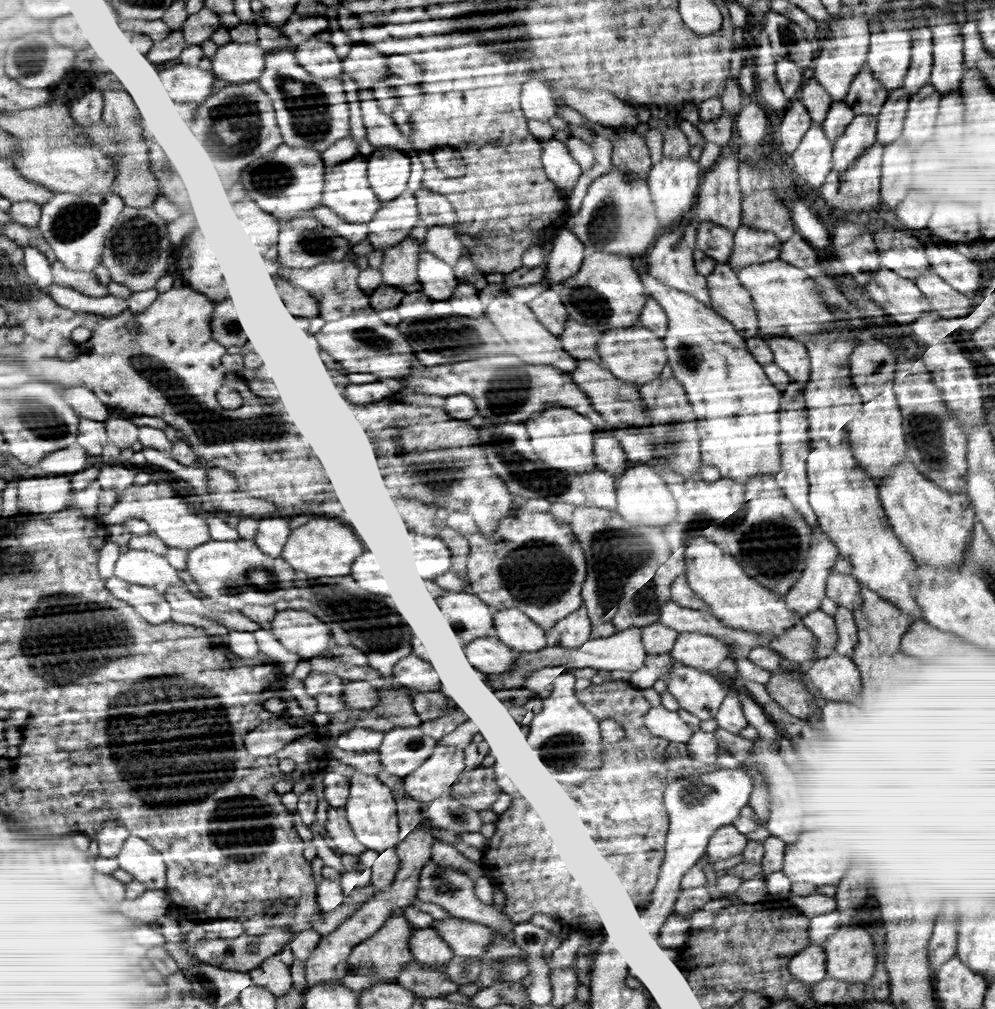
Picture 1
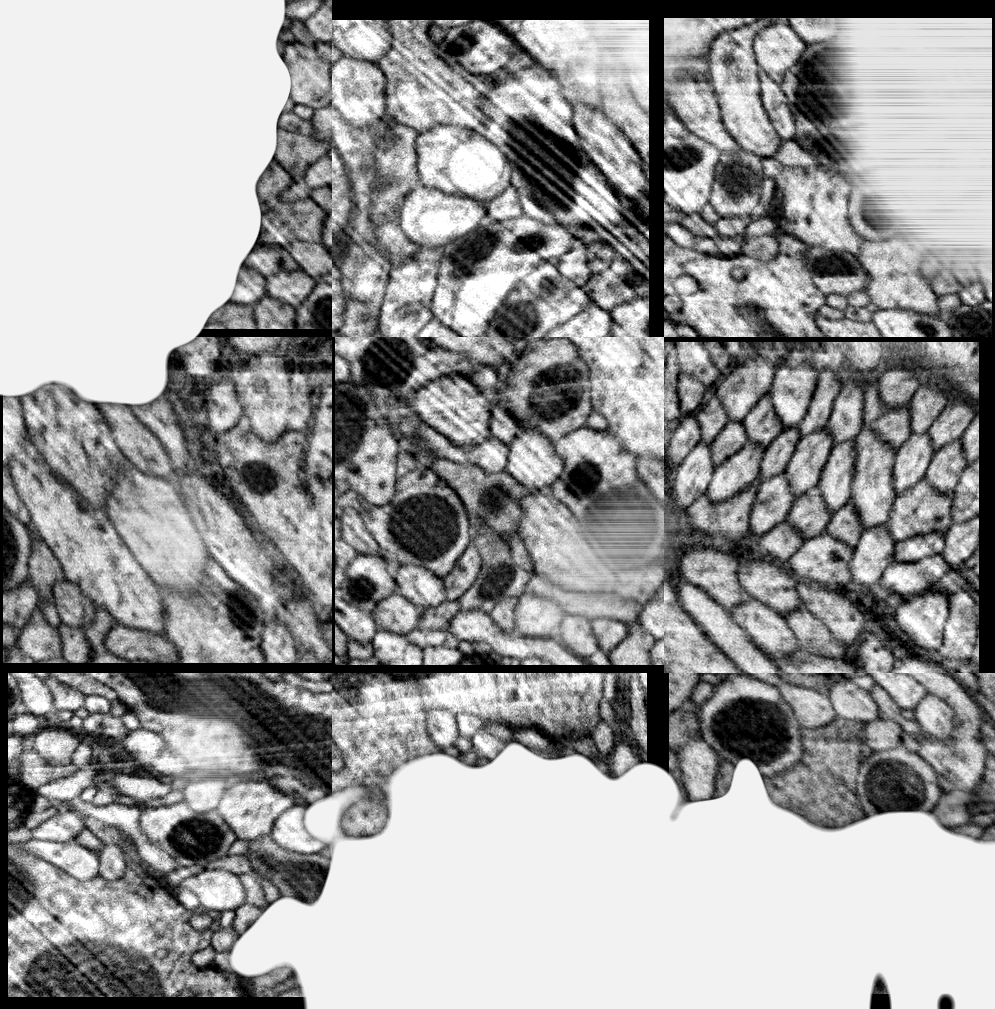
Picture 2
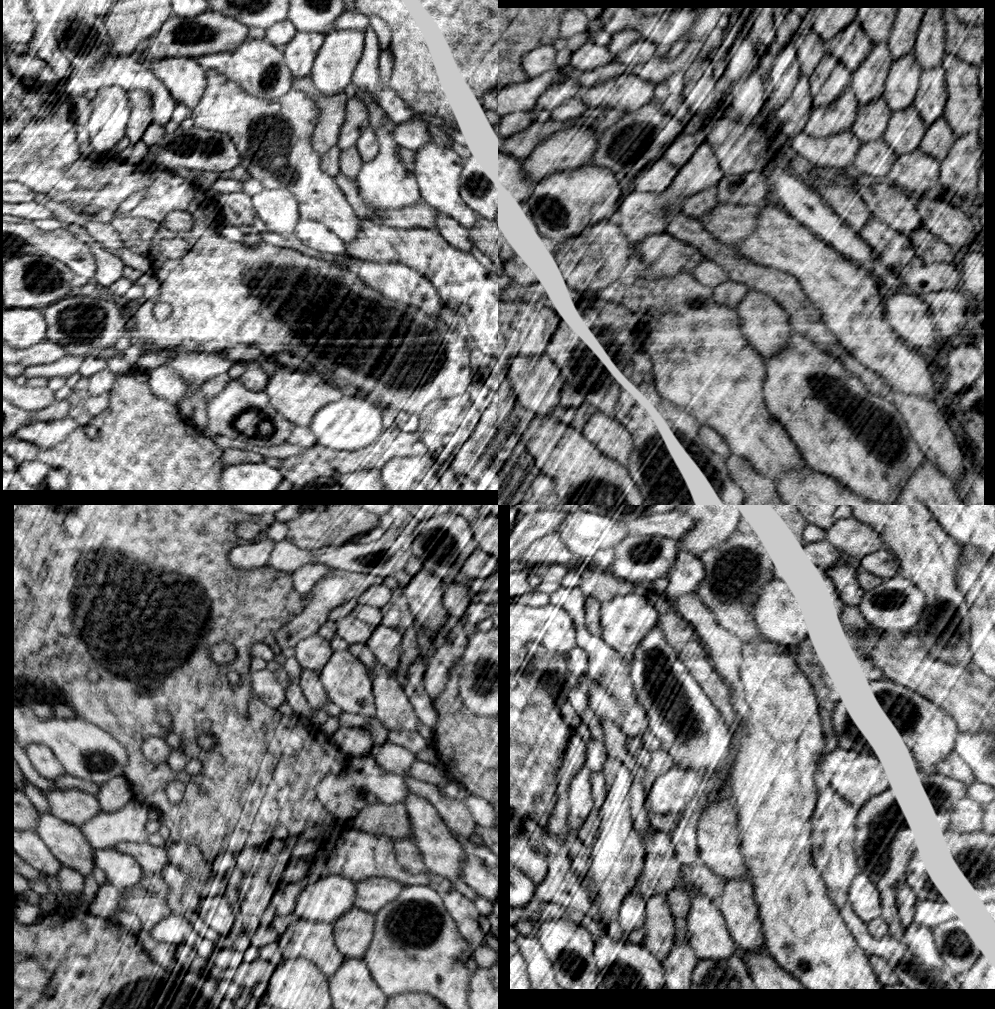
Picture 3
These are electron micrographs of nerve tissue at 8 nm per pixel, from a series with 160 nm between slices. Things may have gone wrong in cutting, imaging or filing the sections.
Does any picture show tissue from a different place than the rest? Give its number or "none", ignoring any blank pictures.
none

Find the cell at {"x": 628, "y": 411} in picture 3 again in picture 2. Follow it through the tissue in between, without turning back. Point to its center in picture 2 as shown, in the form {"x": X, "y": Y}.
{"x": 598, "y": 479}

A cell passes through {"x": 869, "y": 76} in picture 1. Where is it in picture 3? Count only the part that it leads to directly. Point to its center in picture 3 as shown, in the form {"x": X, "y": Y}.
{"x": 851, "y": 46}

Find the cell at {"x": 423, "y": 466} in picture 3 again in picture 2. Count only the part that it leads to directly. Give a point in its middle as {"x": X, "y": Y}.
{"x": 311, "y": 882}

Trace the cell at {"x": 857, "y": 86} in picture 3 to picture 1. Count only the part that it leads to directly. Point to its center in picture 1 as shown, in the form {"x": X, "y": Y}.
{"x": 891, "y": 119}

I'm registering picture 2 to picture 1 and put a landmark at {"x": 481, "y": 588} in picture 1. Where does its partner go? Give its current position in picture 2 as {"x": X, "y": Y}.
{"x": 372, "y": 542}

